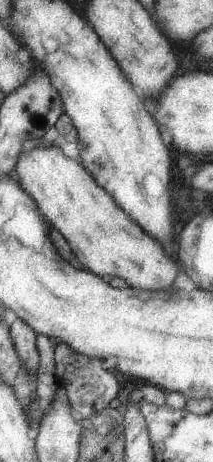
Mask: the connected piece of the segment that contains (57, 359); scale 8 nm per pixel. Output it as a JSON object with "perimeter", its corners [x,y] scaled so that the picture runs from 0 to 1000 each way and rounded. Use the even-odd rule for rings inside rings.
{"perimeter":[[[272,740],[254,749],[254,784],[272,833],[305,840],[315,864],[376,907],[413,905],[437,892],[455,894],[498,883],[559,846],[559,829],[512,799],[484,799],[465,775],[352,764],[315,745]]]}

